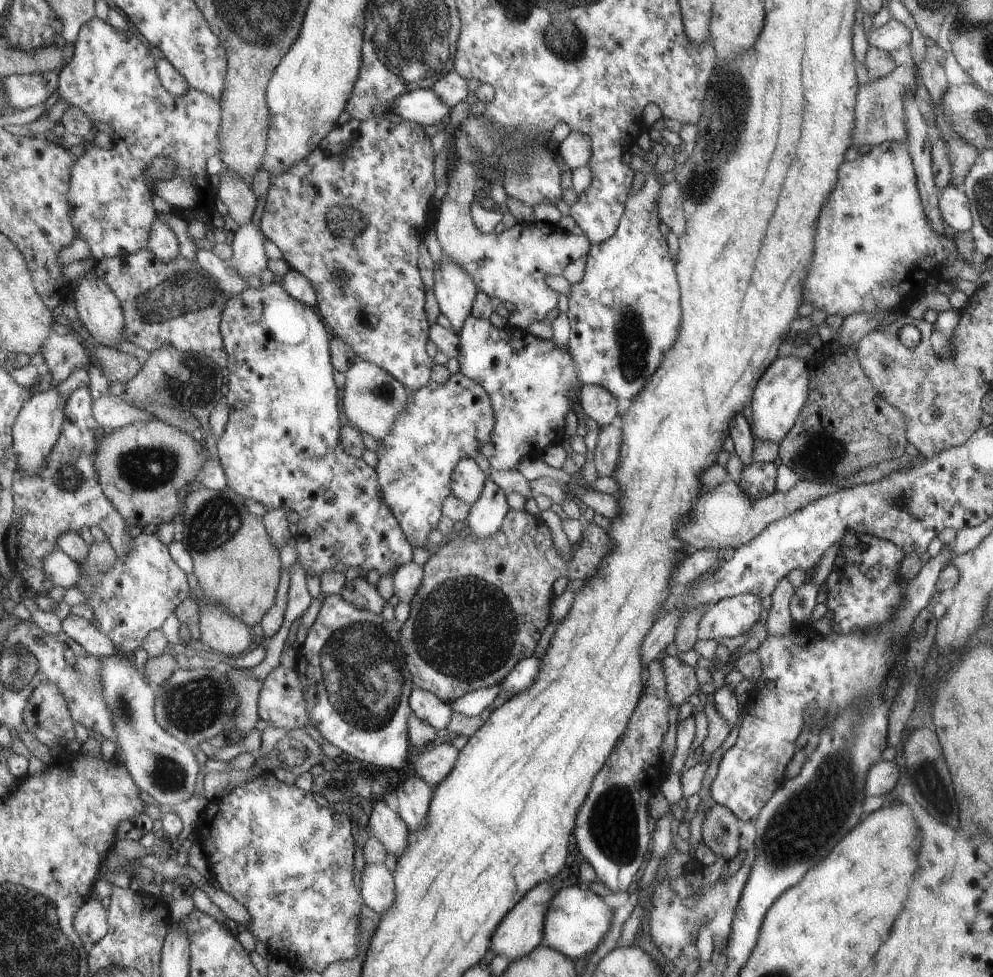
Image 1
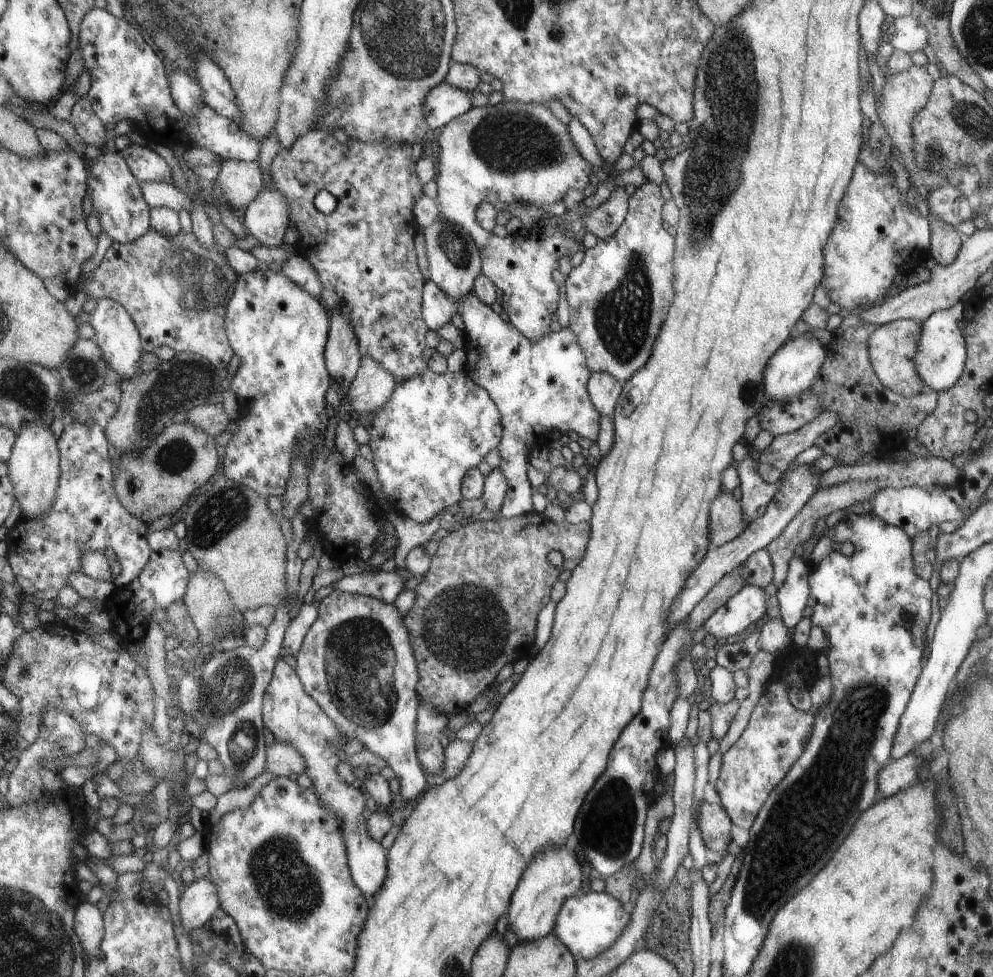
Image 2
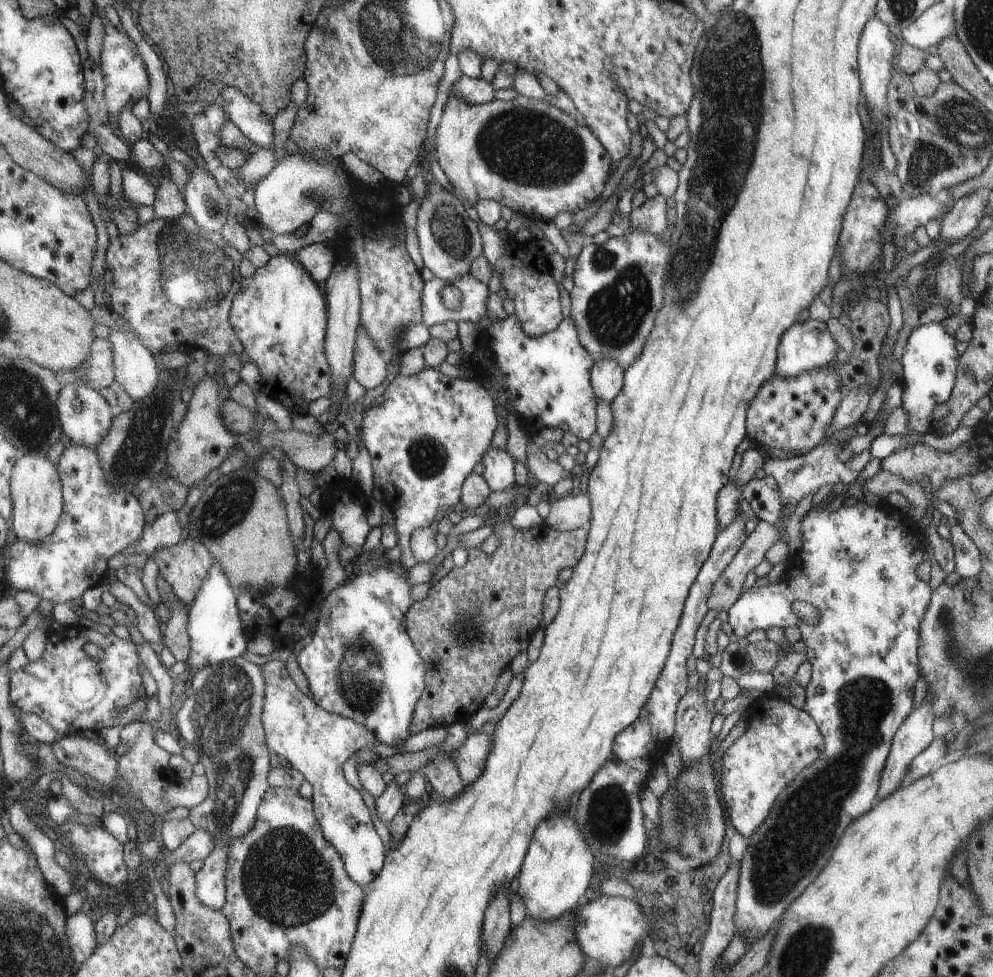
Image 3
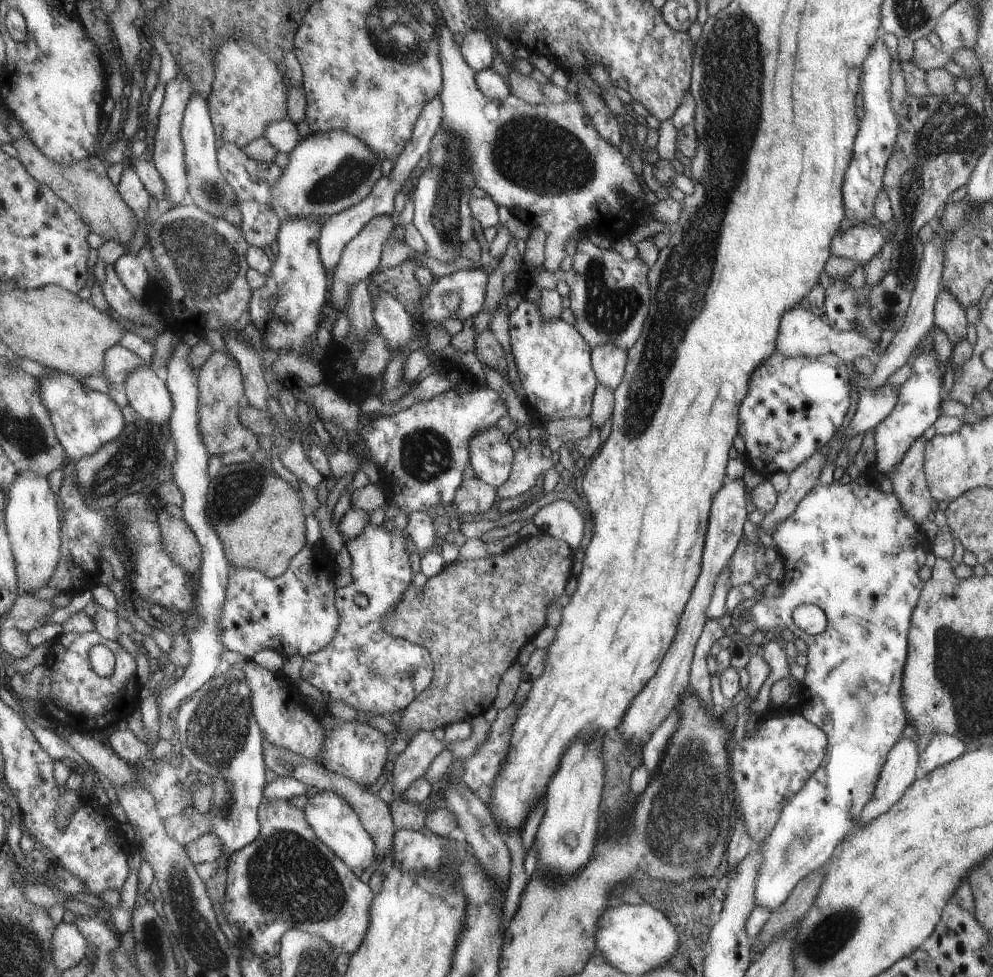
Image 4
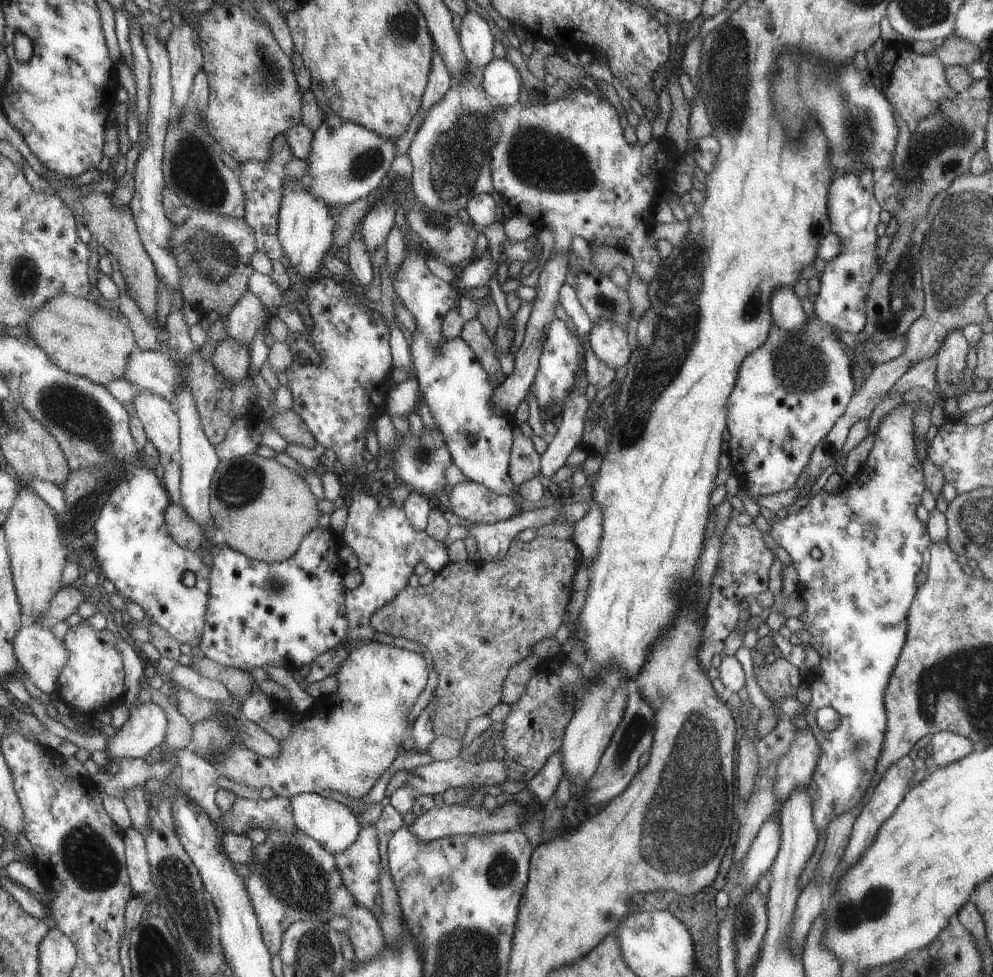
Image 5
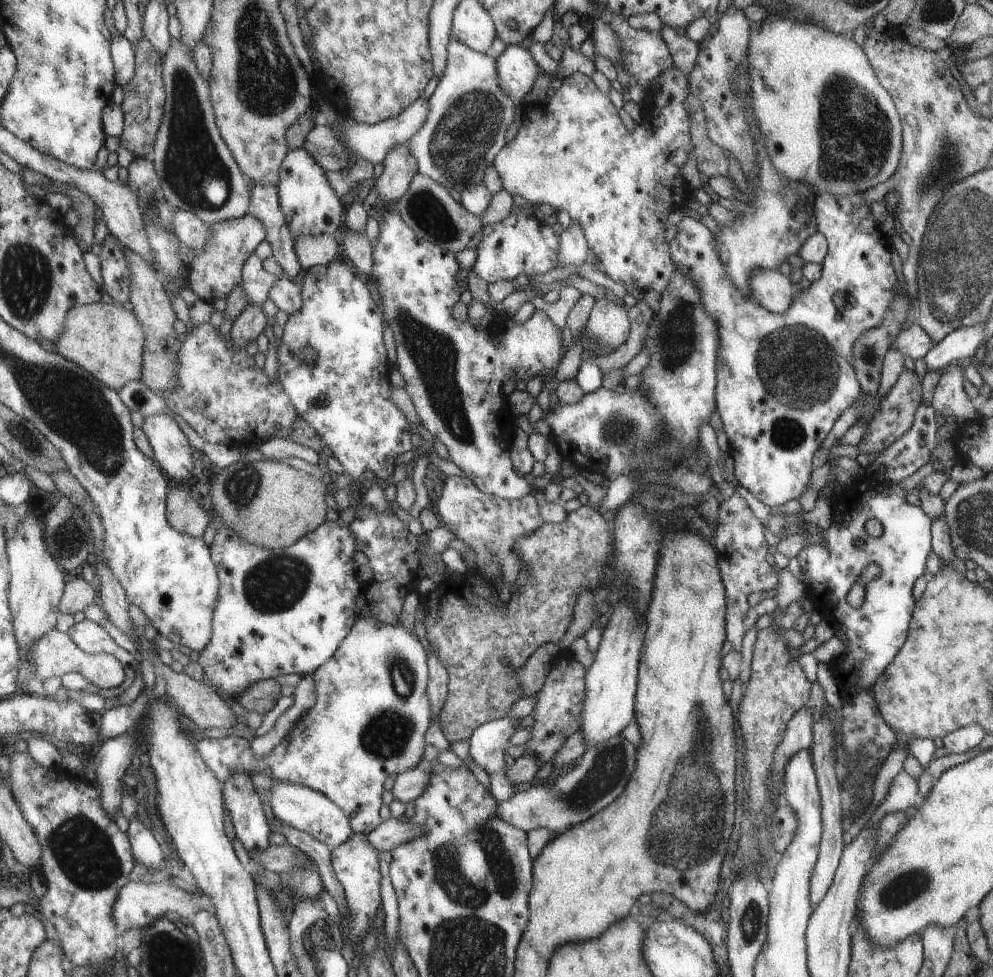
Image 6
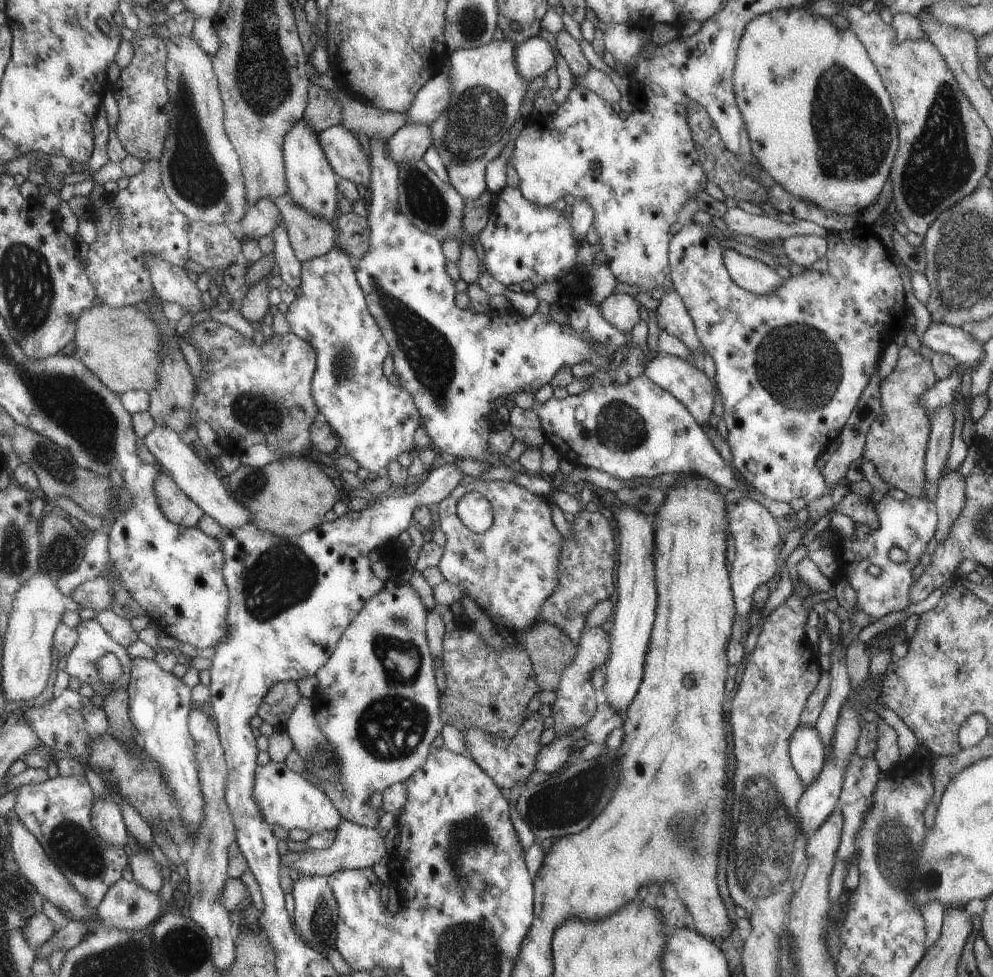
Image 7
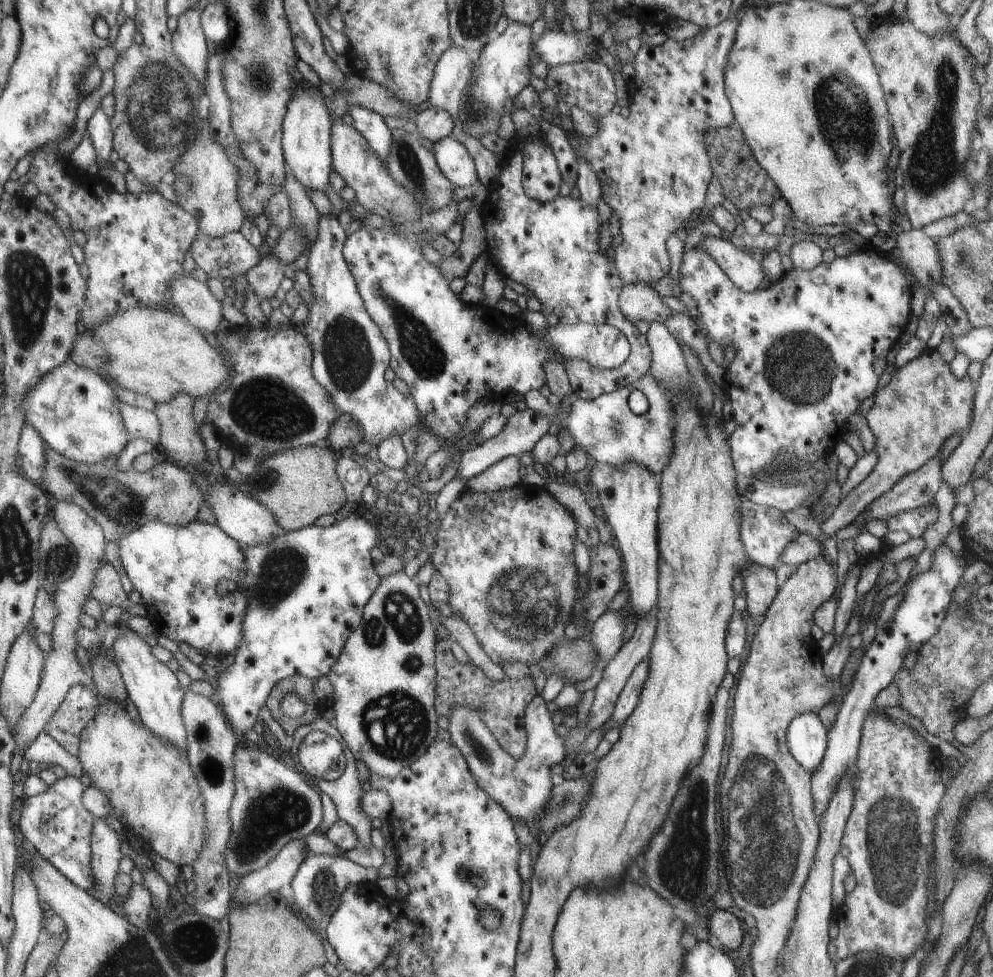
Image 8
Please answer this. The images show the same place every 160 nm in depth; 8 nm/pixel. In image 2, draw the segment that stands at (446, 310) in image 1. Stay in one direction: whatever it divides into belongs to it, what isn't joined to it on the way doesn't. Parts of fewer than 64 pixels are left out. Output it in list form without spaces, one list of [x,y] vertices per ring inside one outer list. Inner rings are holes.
[[[439,214],[431,224],[422,227],[422,233],[424,234],[430,281],[434,282],[453,301],[464,297],[464,294],[473,292],[476,277],[481,273],[482,262],[480,251],[470,234],[451,225],[449,221],[446,222],[443,217],[439,217]]]

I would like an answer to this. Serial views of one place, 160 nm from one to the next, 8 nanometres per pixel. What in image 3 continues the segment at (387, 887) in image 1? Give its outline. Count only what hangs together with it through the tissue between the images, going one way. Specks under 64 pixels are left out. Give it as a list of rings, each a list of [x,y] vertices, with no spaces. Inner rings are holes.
[[[268,660],[259,666],[264,680],[264,695],[262,698],[262,711],[260,719],[264,730],[264,741],[270,752],[280,759],[285,759],[290,767],[303,775],[305,781],[312,786],[312,810],[320,824],[320,829],[324,837],[336,848],[340,857],[343,859],[344,869],[349,878],[363,888],[368,882],[377,876],[377,873],[384,866],[385,848],[379,839],[373,824],[371,814],[367,806],[363,803],[361,795],[356,789],[351,787],[341,771],[341,764],[349,760],[353,752],[362,747],[371,748],[373,744],[378,744],[376,736],[369,732],[364,726],[357,724],[354,720],[335,713],[328,713],[325,709],[319,708],[312,698],[308,698],[301,693],[293,683],[285,662],[282,660]]]

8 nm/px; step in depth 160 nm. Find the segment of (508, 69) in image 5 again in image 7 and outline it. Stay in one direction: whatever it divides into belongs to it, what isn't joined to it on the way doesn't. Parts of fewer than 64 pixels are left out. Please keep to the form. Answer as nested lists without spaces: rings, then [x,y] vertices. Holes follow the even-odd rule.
[[[540,35],[518,43],[515,50],[516,69],[529,81],[537,75],[545,75],[555,64],[555,54],[551,46]]]

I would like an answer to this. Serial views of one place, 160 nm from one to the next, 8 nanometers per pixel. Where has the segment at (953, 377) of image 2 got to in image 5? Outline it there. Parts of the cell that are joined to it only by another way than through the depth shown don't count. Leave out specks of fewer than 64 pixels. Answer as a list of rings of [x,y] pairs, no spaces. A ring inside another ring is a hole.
[[[899,400],[895,408],[880,418],[871,450],[854,483],[842,486],[835,494],[821,489],[797,513],[769,523],[771,538],[787,551],[797,572],[796,588],[807,606],[799,619],[812,634],[808,644],[819,654],[820,660],[807,680],[811,698],[804,717],[820,745],[819,760],[812,774],[817,788],[815,794],[809,791],[812,819],[817,829],[827,828],[829,821],[860,804],[883,748],[887,730],[884,690],[907,640],[907,614],[916,594],[913,578],[921,566],[921,552],[929,544],[928,532],[915,516],[915,506],[926,488],[911,422],[918,402]],[[823,706],[831,706],[841,716],[839,726],[830,732],[821,731],[815,723],[815,711]]]

